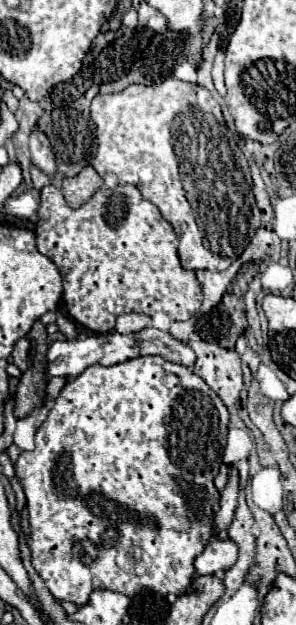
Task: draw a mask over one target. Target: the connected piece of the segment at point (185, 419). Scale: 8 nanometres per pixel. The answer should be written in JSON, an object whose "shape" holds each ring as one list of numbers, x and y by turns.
{"shape":[[160,355,154,357,136,357,112,367,90,365,82,375,68,381,60,391,54,407,50,409,46,421,36,431,36,449,24,451,16,463,16,475,26,493,28,521,30,521,30,539,32,539,32,565,38,575,44,579,46,587,58,601,72,601,84,605,88,595,96,587,106,587,128,597,134,597,140,589,150,589,160,595,168,593,186,593,190,589,190,579,194,575,194,559,204,551,212,539,212,521,218,507,220,493,214,487,212,479,222,465,222,455,226,447,230,413,222,399,200,379,190,367,172,363]]}

